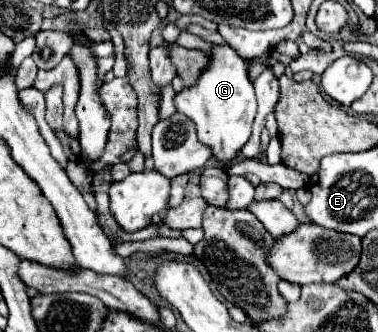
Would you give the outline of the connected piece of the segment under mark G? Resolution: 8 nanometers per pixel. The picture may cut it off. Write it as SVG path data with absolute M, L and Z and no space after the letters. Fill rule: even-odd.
M215 46L211 54L211 64L203 70L193 88L185 88L175 96L175 106L195 124L199 142L209 146L221 164L229 164L249 140L257 100L253 84L247 78L247 64L239 58L239 54L229 46Z

